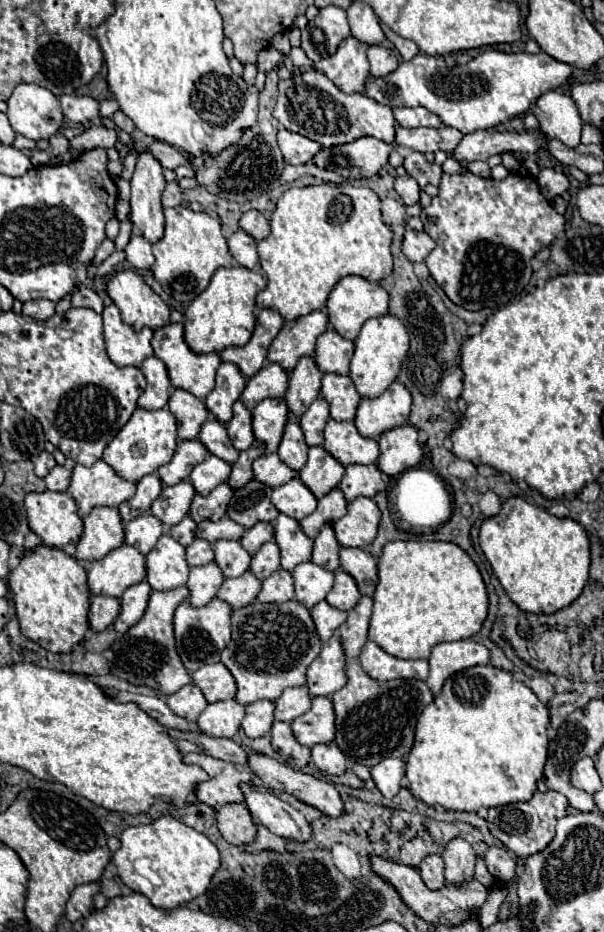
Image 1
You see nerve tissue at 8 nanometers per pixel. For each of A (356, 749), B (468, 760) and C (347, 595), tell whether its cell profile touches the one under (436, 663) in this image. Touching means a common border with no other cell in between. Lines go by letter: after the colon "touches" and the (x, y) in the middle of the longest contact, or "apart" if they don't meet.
A: touches (429, 688)
B: touches (457, 672)
C: apart

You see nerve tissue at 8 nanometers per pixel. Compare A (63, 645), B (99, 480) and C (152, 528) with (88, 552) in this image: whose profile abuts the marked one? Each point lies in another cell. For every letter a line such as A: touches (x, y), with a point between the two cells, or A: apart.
A: touches (77, 560)
B: touches (100, 506)
C: touches (124, 533)

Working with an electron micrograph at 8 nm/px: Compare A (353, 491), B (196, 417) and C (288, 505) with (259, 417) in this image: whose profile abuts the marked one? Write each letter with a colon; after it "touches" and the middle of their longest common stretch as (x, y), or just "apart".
A: apart
B: apart
C: apart

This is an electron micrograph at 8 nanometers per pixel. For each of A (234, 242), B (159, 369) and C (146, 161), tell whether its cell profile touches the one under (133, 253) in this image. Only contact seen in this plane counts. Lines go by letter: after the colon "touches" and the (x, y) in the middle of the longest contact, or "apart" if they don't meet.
A: apart
B: apart
C: touches (146, 239)

